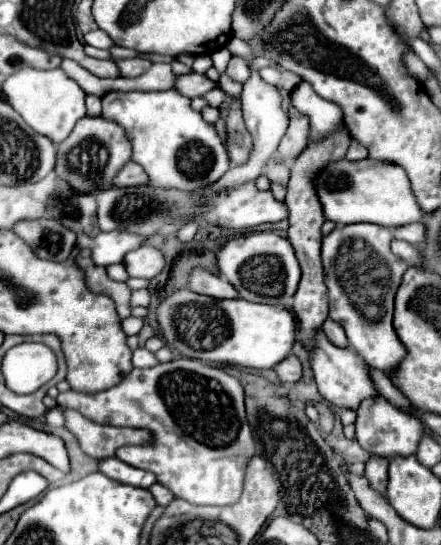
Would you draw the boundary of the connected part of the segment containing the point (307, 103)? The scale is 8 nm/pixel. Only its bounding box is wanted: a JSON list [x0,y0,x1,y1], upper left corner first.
[293,82,343,140]

